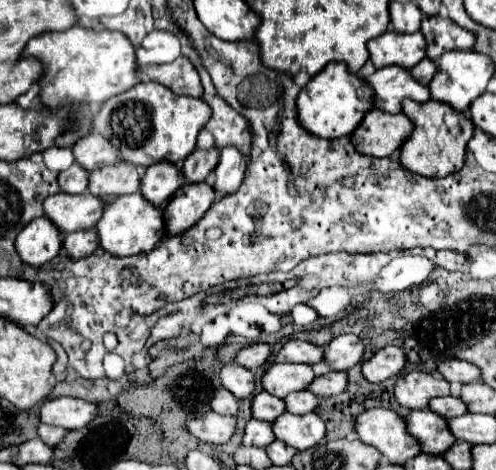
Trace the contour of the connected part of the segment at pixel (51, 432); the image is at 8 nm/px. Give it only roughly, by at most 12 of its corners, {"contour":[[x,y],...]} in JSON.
{"contour":[[39,424],[37,432],[49,446],[61,444],[69,430]]}

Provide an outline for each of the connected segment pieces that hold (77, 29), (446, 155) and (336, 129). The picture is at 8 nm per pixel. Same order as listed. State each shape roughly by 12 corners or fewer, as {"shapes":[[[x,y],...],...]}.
{"shapes":[[[43,32],[41,102],[101,104],[139,82],[121,32]],[[403,100],[413,132],[405,170],[443,178],[463,166],[475,130],[437,100]],[[331,62],[297,96],[297,120],[335,140],[373,108],[373,90]]]}

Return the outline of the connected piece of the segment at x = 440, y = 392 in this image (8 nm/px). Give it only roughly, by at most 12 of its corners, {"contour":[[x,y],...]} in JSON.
{"contour":[[409,372],[395,384],[397,402],[425,410],[429,400],[449,396],[449,382]]}

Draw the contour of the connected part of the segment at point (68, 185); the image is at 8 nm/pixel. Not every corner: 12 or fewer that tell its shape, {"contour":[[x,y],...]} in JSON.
{"contour":[[73,164],[59,174],[61,192],[83,194],[87,172]]}

